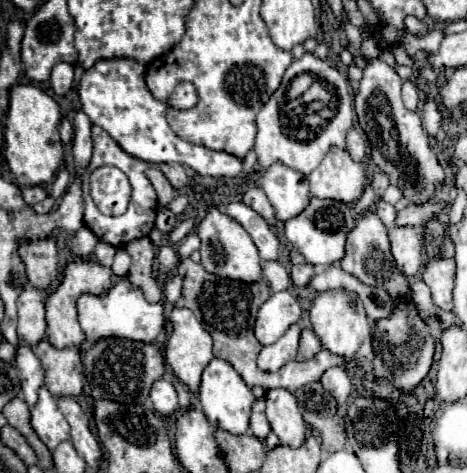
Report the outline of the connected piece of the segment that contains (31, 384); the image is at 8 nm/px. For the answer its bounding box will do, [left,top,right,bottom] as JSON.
[16,344,44,408]

